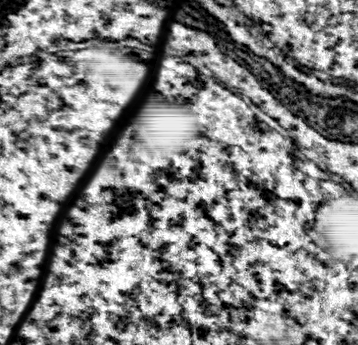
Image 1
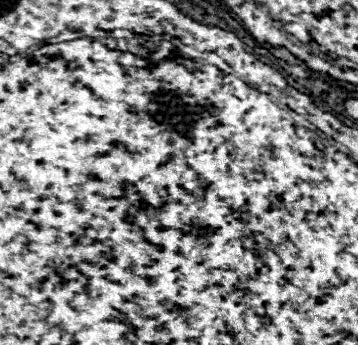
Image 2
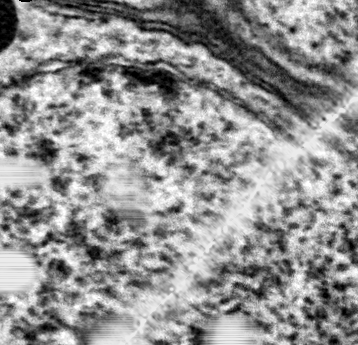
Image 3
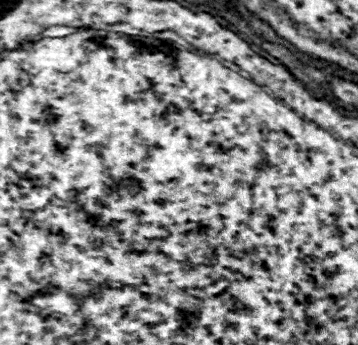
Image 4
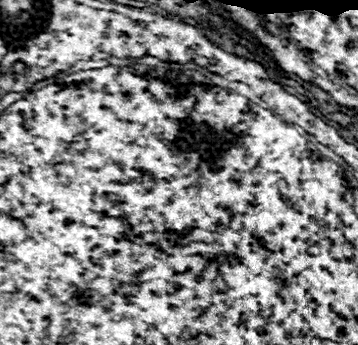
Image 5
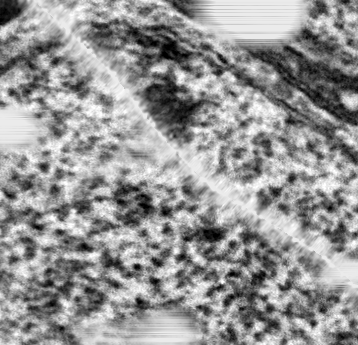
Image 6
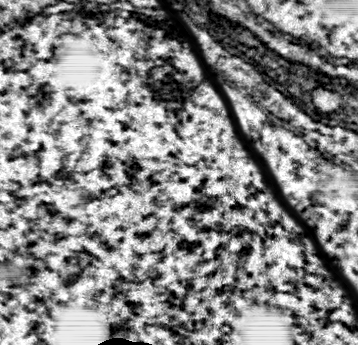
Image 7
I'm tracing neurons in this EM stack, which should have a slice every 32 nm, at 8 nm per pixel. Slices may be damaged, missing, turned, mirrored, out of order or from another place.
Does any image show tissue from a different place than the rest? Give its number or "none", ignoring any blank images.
none

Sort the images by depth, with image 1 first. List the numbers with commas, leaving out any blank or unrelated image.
1, 5, 2, 6, 7, 3, 4

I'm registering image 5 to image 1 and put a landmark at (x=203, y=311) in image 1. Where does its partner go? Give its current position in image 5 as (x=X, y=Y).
(x=266, y=343)

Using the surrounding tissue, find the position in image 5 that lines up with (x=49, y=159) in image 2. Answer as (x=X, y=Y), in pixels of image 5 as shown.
(x=74, y=183)

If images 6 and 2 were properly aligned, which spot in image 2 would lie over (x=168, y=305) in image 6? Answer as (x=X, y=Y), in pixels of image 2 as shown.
(x=163, y=301)

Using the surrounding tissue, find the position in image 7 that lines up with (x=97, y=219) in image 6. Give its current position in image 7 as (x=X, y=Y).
(x=82, y=192)

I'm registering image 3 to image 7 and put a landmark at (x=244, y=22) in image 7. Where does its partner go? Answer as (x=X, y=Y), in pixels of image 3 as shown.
(x=262, y=52)

